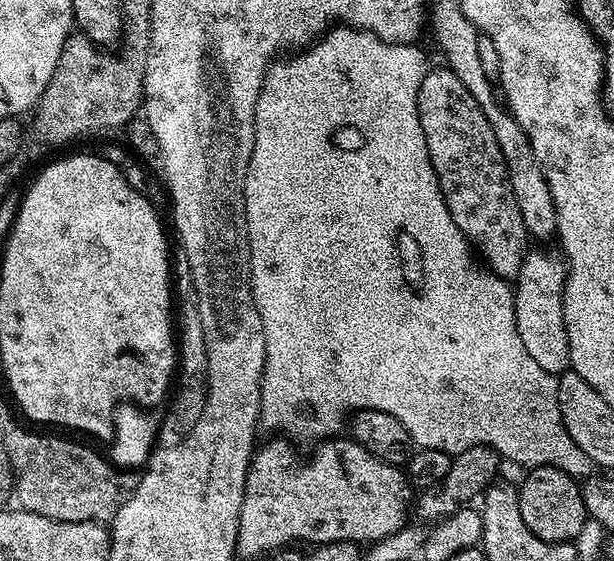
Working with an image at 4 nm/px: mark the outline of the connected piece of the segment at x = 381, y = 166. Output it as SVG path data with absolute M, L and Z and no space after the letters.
M338 24L322 34L312 46L274 61L265 74L265 83L261 85L259 100L255 104L253 151L245 177L249 275L265 337L265 367L261 373L264 421L278 426L281 429L278 431L293 440L329 440L342 433L347 416L353 411L382 410L397 418L400 429L414 443L417 441L418 447L439 448L455 455L472 446L490 446L502 459L509 461L510 458L524 468L554 466L581 480L594 473L595 465L583 449L572 442L564 428L556 396L558 379L539 368L523 346L516 327L514 287L506 279L497 277L488 269L480 270L473 263L469 255L471 242L456 226L444 202L417 115L419 88L427 71L425 54L419 47L417 44L384 42L366 30Z

